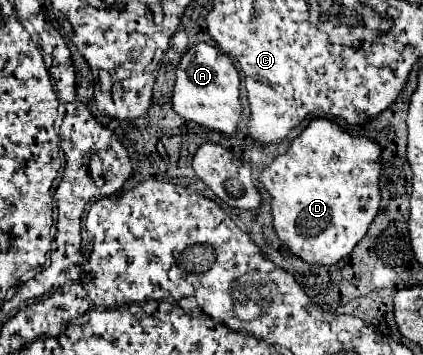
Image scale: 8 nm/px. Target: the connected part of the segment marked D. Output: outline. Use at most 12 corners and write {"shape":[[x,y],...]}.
{"shape":[[313,119],[259,177],[279,241],[333,265],[379,211],[381,147]]}

